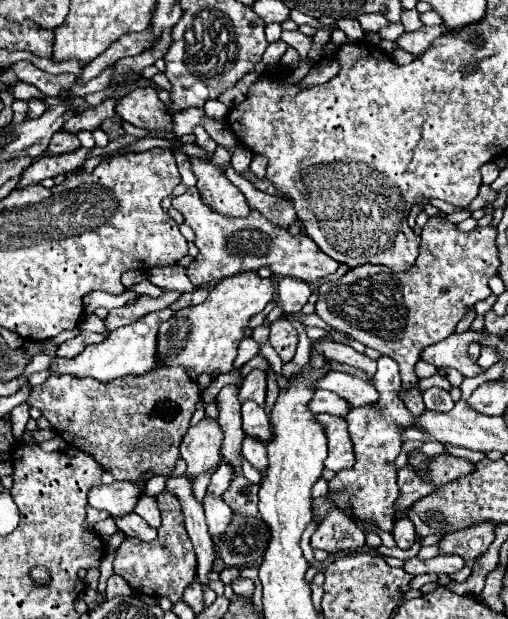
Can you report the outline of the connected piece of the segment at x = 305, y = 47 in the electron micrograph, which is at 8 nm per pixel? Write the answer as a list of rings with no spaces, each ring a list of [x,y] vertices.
[[[296,30],[296,32],[282,32],[282,40],[298,52],[300,60],[304,60],[304,58],[308,56],[308,50],[310,50],[310,46],[312,46],[312,38],[310,38],[310,36],[304,36],[304,34],[298,32],[298,30]]]

